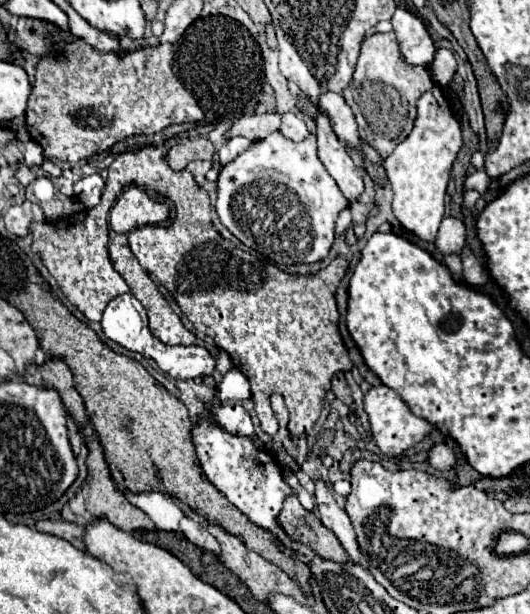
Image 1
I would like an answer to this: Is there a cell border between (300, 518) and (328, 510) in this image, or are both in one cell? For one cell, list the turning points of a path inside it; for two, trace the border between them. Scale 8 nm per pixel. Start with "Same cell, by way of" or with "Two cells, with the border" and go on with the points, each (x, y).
Two cells, with the border (316, 512), (321, 522), (339, 539), (341, 546), (347, 551), (350, 561)

